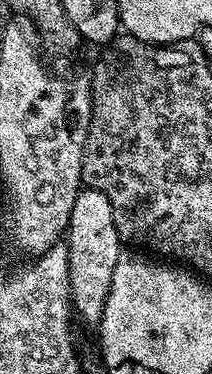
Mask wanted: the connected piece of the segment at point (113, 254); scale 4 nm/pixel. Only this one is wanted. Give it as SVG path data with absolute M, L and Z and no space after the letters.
M83 188L75 196L75 208L71 208L71 220L67 231L69 248L69 300L72 309L86 322L96 327L103 316L111 288L111 276L115 276L115 264L123 256L123 243L115 228L115 216L111 200L98 190Z

